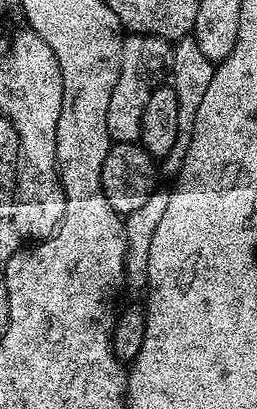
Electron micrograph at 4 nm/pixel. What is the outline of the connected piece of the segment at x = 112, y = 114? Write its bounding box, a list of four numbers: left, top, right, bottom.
[108,33,171,142]

